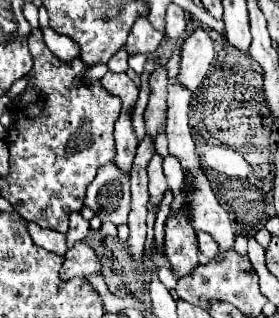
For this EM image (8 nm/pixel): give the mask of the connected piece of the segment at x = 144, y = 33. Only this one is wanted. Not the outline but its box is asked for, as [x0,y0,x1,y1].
[125,17,163,55]

